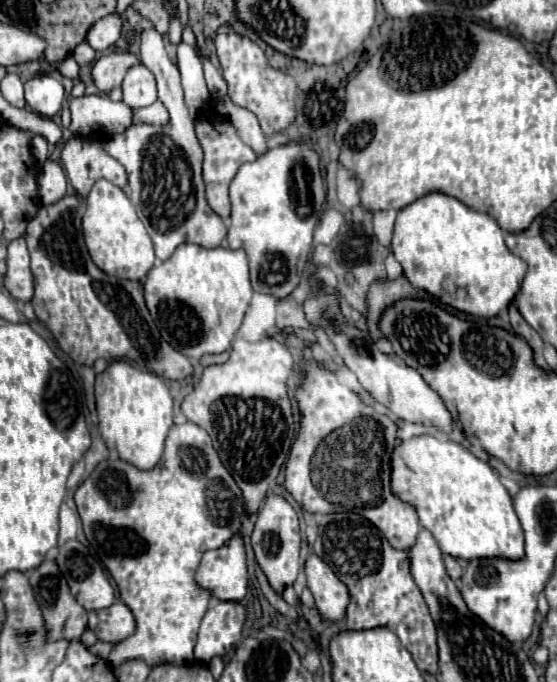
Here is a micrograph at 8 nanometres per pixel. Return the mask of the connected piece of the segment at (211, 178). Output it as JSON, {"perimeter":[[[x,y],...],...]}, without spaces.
{"perimeter":[[[220,121],[220,125],[216,125],[216,129],[212,133],[208,133],[212,129],[206,125],[196,125],[196,133],[198,133],[198,141],[202,145],[204,151],[204,183],[206,183],[206,199],[208,205],[214,209],[214,213],[218,213],[226,225],[230,219],[230,201],[228,201],[228,185],[236,173],[236,169],[246,163],[246,161],[256,161],[258,153],[254,153],[248,145],[244,145],[244,141],[238,137],[236,127],[230,121]]]}

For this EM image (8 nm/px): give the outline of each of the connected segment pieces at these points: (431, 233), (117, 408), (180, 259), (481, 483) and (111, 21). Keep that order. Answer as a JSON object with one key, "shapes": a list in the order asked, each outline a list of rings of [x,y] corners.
{"shapes":[[[[430,193],[414,201],[412,205],[398,211],[392,239],[392,253],[404,269],[404,277],[420,291],[436,297],[440,303],[450,305],[462,313],[474,317],[496,317],[506,309],[514,295],[520,291],[528,265],[508,251],[504,243],[504,233],[498,223],[486,213],[472,211],[454,197],[442,193]]],[[[112,361],[104,373],[96,375],[96,409],[100,419],[98,429],[108,449],[116,449],[122,461],[142,471],[156,467],[164,451],[164,439],[172,427],[174,409],[164,379],[130,367],[126,361]]],[[[184,243],[168,261],[150,269],[144,297],[160,335],[176,351],[194,361],[202,355],[222,353],[230,347],[252,299],[248,257],[244,249],[204,249]]],[[[420,435],[404,441],[400,447],[396,447],[396,453],[392,453],[392,491],[416,507],[420,525],[434,535],[442,553],[466,561],[480,557],[516,561],[524,557],[524,529],[516,515],[508,489],[500,483],[498,475],[486,461],[474,457],[462,445],[430,435]]],[[[112,13],[104,19],[100,19],[92,29],[88,31],[88,43],[96,51],[106,51],[110,45],[114,45],[122,37],[122,17]]]]}

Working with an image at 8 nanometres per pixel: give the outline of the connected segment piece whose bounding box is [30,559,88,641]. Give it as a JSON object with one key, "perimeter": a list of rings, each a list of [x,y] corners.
{"perimeter":[[[46,559],[40,567],[30,571],[30,585],[34,589],[36,601],[42,609],[42,615],[44,615],[44,621],[46,621],[46,627],[48,627],[48,641],[80,639],[80,635],[88,627],[88,611],[76,601],[76,597],[72,597],[72,593],[68,589],[68,583],[66,583],[64,575],[60,573],[54,559]]]}

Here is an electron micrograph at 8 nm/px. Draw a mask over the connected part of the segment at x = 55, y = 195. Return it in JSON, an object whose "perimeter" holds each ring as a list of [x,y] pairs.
{"perimeter":[[[46,161],[42,167],[42,175],[38,179],[40,185],[40,201],[42,205],[54,205],[66,197],[66,177],[62,167],[56,161]]]}

